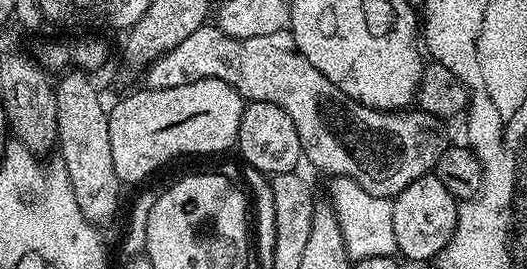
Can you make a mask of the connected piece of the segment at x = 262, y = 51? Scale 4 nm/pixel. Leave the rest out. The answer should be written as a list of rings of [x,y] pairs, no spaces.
[[[207,25],[196,29],[192,37],[180,41],[176,49],[151,63],[145,75],[147,88],[172,89],[176,85],[188,85],[201,79],[219,79],[236,88],[243,100],[268,101],[272,105],[280,105],[280,109],[292,117],[296,133],[300,133],[302,153],[307,164],[310,162],[312,166],[327,171],[330,177],[348,177],[356,181],[360,189],[368,189],[368,193],[376,197],[390,199],[412,181],[431,174],[440,153],[448,146],[447,140],[442,140],[443,124],[436,115],[421,109],[377,111],[360,105],[355,99],[349,99],[343,91],[336,89],[336,85],[332,85],[332,81],[328,81],[328,77],[324,77],[324,73],[320,73],[320,69],[316,69],[316,65],[312,65],[312,61],[304,57],[304,53],[300,53],[289,30],[268,33],[264,37],[237,39],[228,37],[216,25]]]

